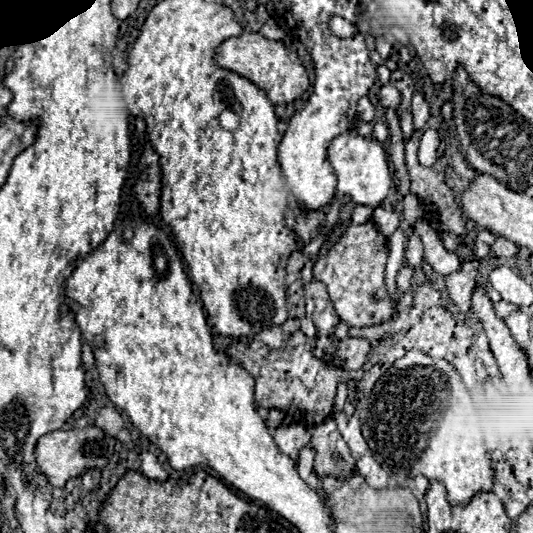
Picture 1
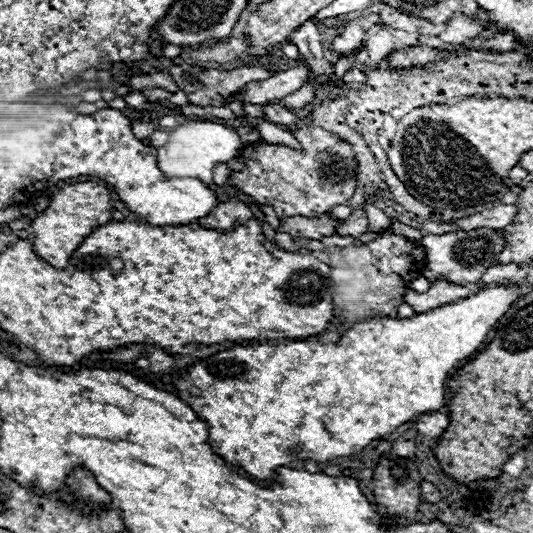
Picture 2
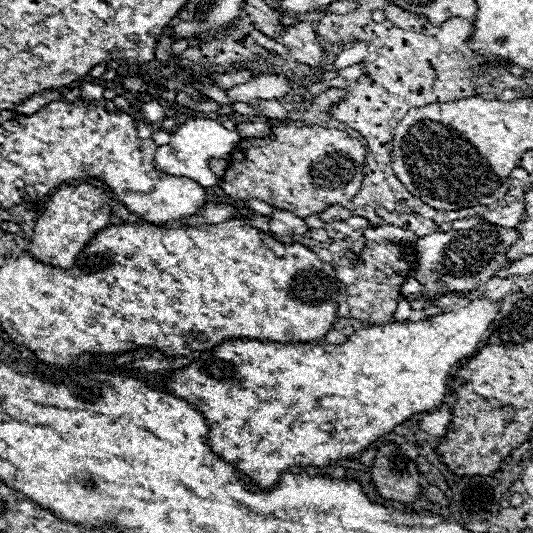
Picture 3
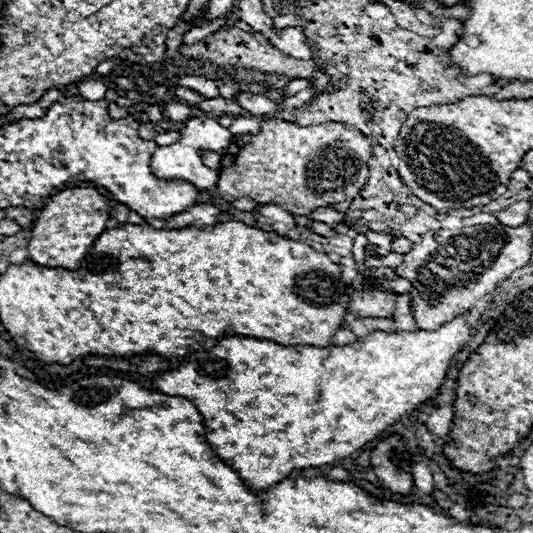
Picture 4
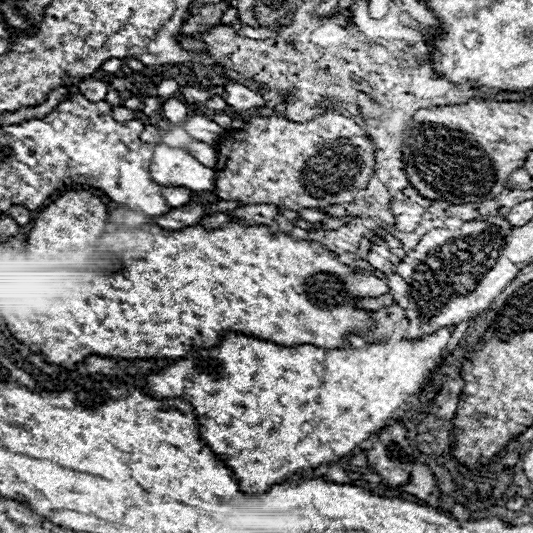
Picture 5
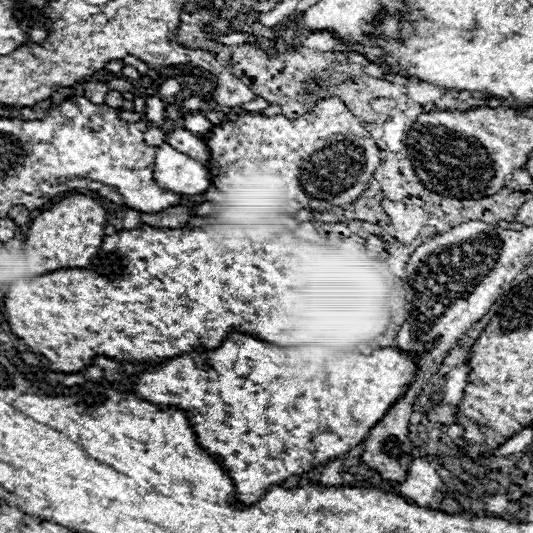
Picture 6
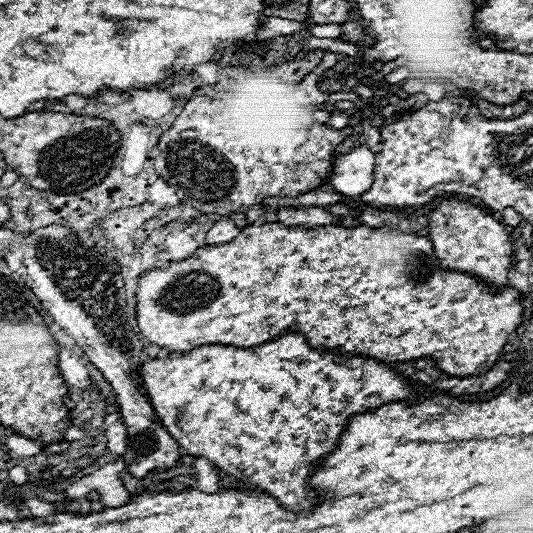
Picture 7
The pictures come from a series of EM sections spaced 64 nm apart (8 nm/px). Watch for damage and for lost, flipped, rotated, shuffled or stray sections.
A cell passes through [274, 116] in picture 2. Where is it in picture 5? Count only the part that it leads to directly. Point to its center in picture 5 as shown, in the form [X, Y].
[237, 96]

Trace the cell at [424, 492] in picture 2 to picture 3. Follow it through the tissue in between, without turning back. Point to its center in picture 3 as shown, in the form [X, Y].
[434, 495]

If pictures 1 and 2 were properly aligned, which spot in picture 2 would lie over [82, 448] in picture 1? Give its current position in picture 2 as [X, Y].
[395, 491]

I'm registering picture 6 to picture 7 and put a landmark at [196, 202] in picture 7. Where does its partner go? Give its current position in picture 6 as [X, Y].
[336, 202]

